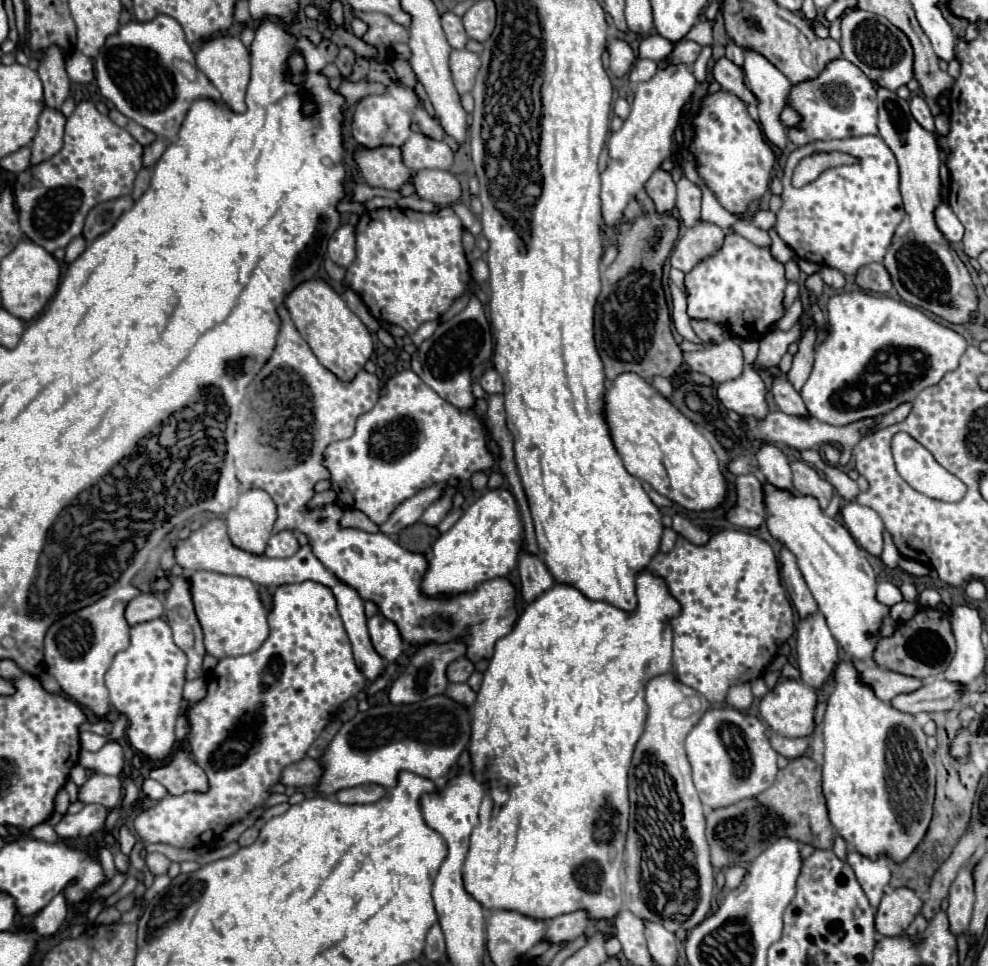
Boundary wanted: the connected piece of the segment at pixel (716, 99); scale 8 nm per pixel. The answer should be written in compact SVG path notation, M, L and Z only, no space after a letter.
M718 91L708 95L696 115L696 129L690 141L690 151L696 155L700 167L698 173L706 185L714 191L716 199L724 209L734 215L744 215L746 205L760 199L772 177L774 151L764 141L760 125L750 117L748 105L732 93Z

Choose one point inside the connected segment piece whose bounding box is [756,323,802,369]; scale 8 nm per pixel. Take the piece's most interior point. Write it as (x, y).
(772, 347)

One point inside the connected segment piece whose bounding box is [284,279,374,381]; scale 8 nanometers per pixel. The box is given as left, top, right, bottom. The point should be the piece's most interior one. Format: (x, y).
(339, 339)

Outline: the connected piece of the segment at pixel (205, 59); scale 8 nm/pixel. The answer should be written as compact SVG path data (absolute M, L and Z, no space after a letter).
M214 37L206 41L200 51L196 53L196 67L210 79L210 83L220 91L222 101L234 111L234 113L244 113L246 103L246 77L250 77L250 55L248 49L242 45L240 39L236 37Z

